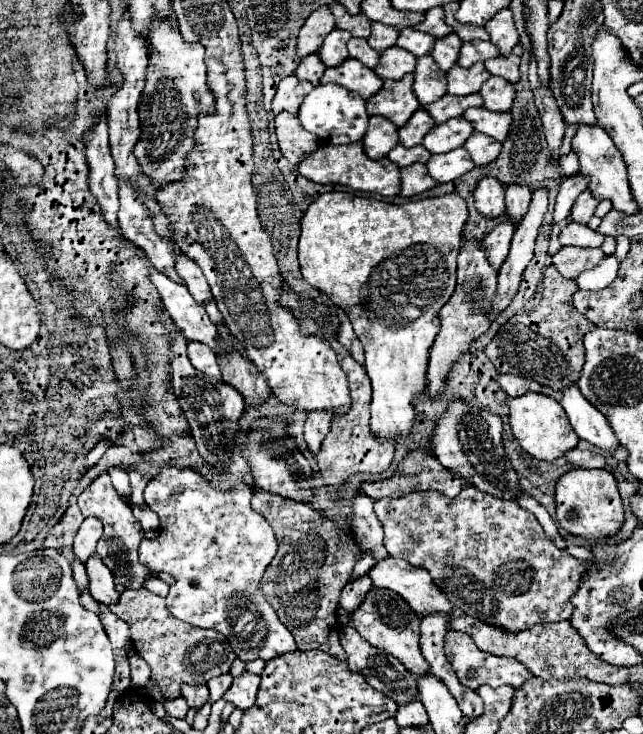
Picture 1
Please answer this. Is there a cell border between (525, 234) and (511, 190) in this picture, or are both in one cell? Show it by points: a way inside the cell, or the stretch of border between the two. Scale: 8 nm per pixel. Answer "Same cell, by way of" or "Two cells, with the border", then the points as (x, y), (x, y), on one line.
Two cells, with the border (515, 226), (518, 226), (522, 222), (522, 219), (526, 216), (527, 210), (531, 203), (532, 191)

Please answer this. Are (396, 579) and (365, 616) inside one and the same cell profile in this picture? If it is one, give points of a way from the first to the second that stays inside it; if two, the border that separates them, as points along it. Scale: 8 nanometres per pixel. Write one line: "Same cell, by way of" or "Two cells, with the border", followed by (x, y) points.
Two cells, with the border (373, 587), (389, 589), (394, 591), (394, 593), (398, 593), (402, 599), (408, 602), (414, 613), (417, 613), (420, 617)

